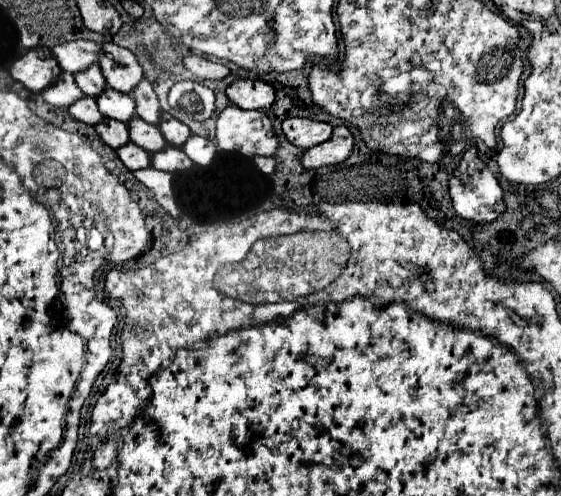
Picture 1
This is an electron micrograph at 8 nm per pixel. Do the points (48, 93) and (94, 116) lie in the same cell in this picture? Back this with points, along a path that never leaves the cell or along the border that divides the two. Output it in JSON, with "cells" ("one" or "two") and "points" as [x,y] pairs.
{"cells":"two","points":[[67,109],[71,102],[78,100],[79,98],[81,98],[81,96],[85,96]]}

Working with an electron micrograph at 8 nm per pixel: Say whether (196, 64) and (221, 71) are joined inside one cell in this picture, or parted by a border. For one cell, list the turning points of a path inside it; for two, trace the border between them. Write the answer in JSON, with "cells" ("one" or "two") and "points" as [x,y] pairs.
{"cells":"one","points":[[207,70]]}

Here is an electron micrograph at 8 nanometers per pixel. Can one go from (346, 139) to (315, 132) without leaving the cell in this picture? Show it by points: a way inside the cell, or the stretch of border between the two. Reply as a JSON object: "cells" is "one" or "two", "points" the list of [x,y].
{"cells":"two","points":[[302,151],[307,151],[316,145],[320,145],[320,143],[328,141],[332,136],[333,128]]}

